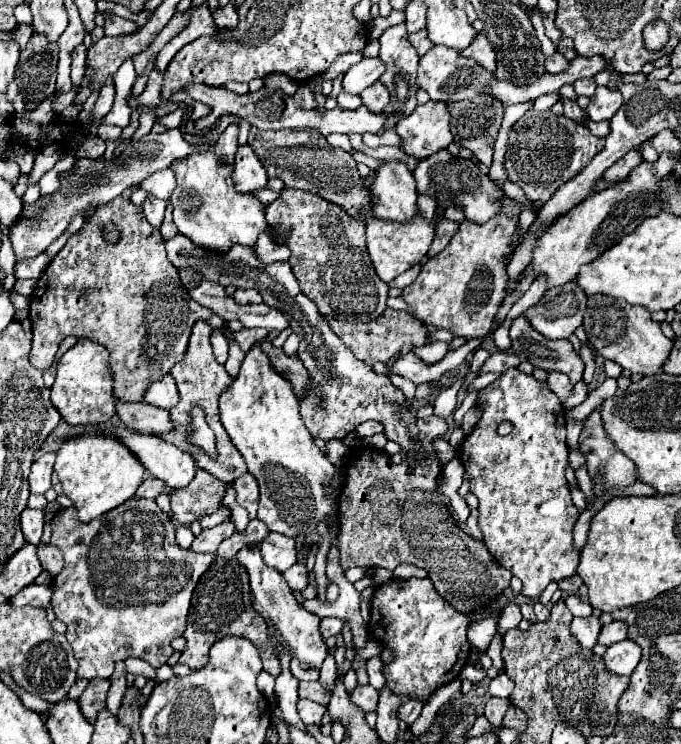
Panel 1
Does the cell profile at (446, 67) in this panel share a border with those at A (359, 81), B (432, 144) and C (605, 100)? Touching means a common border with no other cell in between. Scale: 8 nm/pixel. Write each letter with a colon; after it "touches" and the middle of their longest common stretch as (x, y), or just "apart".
A: apart
B: touches (438, 100)
C: apart

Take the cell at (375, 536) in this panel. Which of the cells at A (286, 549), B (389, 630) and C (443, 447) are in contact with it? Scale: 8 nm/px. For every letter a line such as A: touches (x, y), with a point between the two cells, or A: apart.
A: apart
B: touches (444, 599)
C: touches (435, 448)

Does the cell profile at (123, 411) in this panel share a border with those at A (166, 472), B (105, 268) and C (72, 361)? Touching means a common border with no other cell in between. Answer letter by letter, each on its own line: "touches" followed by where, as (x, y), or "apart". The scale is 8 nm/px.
A: touches (143, 432)
B: touches (128, 401)
C: touches (115, 406)

